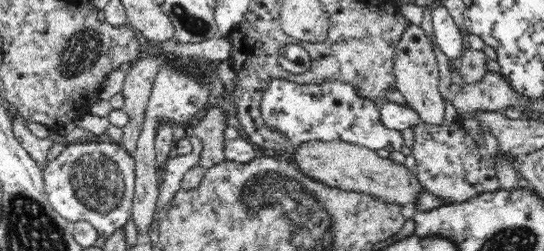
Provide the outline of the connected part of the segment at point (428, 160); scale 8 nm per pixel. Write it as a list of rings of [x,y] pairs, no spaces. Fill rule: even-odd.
[[[474,117],[453,124],[431,125],[419,123],[414,129],[411,155],[417,164],[416,178],[425,192],[435,195],[443,204],[460,204],[482,193],[500,188],[496,165],[499,160],[517,163],[518,158],[508,155],[499,147],[498,137],[480,129]]]

